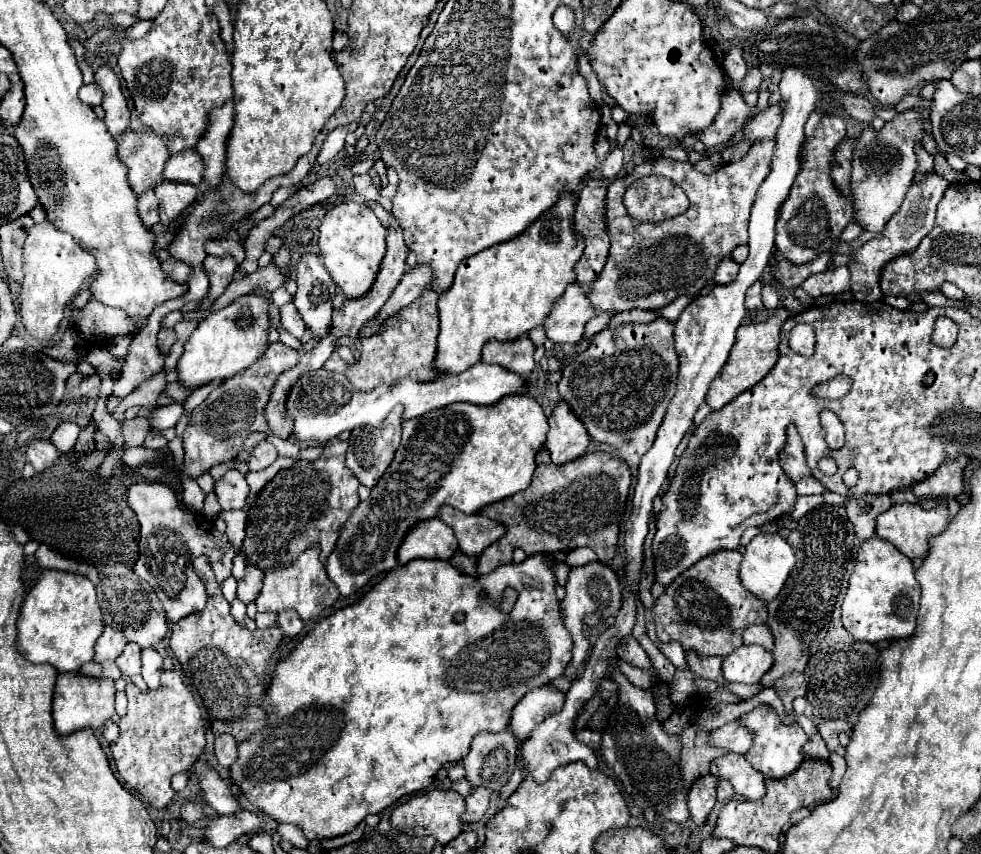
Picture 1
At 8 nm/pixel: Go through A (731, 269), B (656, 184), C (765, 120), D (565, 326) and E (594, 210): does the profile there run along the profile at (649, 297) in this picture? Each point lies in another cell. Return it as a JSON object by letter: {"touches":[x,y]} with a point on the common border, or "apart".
{"A":{"touches":[718,264]},"B":{"touches":[662,221]},"C":{"touches":[763,139]},"D":{"touches":[590,304]},"E":{"touches":[607,233]}}

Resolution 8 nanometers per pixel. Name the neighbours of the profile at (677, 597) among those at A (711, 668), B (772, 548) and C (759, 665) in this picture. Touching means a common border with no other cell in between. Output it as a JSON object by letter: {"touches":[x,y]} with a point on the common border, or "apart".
{"A":{"touches":[704,656]},"B":{"touches":[744,586]},"C":{"touches":[732,650]}}

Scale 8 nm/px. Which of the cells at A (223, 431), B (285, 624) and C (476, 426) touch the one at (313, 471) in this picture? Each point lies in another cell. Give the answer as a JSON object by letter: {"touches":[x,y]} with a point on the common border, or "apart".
{"A":"apart","B":"apart","C":{"touches":[340,530]}}

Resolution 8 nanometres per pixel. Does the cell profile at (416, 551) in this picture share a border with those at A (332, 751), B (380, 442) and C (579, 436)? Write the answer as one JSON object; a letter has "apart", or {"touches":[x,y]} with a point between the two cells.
{"A":{"touches":[424,558]},"B":"apart","C":"apart"}

